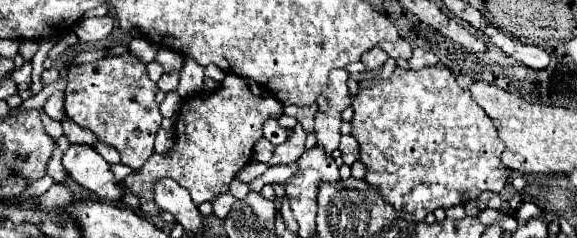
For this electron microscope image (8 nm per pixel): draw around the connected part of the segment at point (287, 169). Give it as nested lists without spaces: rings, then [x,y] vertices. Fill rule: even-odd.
[[[281,164],[281,166],[269,166],[269,170],[263,174],[263,176],[259,176],[259,178],[255,178],[253,182],[249,182],[249,186],[251,186],[251,190],[255,190],[255,192],[261,192],[261,188],[265,186],[265,184],[275,184],[275,182],[279,182],[279,184],[283,184],[291,174],[295,174],[295,164]]]

